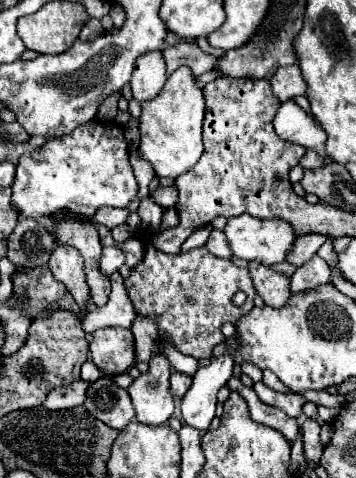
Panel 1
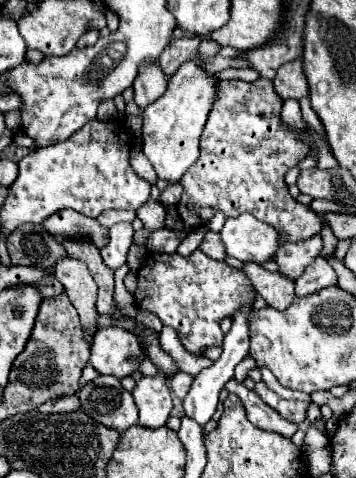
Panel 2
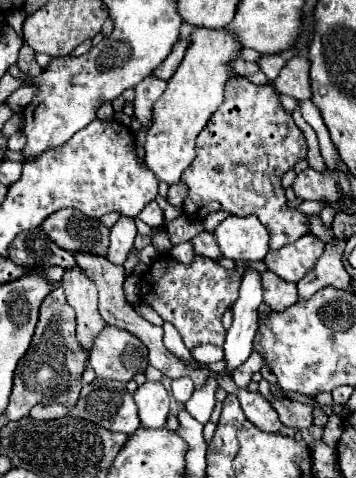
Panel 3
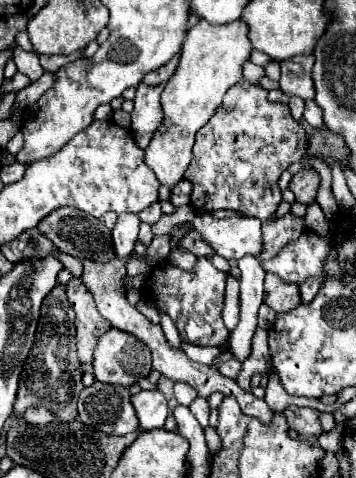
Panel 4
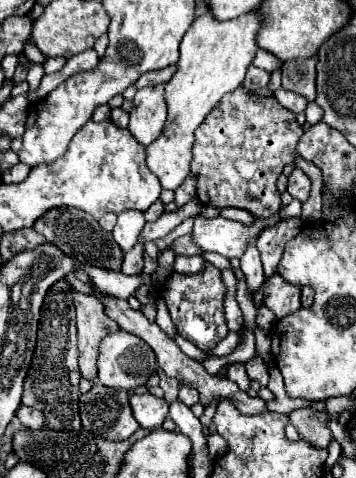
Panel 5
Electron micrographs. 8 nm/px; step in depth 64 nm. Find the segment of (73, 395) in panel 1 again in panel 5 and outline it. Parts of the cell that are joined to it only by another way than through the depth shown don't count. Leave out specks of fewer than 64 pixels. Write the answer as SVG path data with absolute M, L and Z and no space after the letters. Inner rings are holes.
M22 406L22 408L18 408L16 416L18 416L18 418L20 418L20 422L22 422L24 426L28 426L28 428L42 428L42 426L46 424L44 414L42 414L40 410L36 410L36 408Z

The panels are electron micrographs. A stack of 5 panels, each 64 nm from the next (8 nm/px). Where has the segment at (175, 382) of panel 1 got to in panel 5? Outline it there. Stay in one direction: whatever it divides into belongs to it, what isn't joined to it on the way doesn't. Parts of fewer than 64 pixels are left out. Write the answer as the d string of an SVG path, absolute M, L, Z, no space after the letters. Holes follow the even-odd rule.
M180 386L178 388L178 398L180 398L180 402L184 402L186 406L192 406L192 404L196 404L198 402L198 392L194 390L194 388L188 388L188 386Z

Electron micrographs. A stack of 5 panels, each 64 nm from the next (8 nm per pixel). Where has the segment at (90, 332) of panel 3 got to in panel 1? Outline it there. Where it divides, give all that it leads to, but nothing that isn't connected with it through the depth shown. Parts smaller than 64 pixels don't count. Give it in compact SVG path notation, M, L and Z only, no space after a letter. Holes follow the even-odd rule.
M56 240L48 266L56 280L60 280L72 292L72 296L76 296L78 304L90 304L90 288L84 276L84 262L76 248Z

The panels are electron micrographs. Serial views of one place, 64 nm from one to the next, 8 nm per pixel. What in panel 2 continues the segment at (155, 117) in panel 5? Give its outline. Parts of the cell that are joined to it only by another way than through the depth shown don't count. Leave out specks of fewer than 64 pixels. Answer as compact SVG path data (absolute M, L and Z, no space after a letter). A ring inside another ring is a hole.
M158 60L154 62L142 62L138 66L138 76L132 84L134 88L134 102L140 108L146 108L150 102L154 102L156 98L160 98L166 90L166 74L162 72Z

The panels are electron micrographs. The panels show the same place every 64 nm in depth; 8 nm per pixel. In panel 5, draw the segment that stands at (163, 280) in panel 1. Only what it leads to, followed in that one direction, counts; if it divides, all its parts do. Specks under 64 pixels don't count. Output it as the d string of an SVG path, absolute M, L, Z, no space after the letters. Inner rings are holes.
M206 264L204 270L192 276L172 272L160 290L160 296L164 298L170 310L170 316L172 316L172 322L176 324L178 334L190 340L190 336L186 336L186 324L188 324L188 318L192 316L192 344L208 352L228 334L226 320L224 320L224 306L222 306L224 294L226 294L226 286L222 282L222 274L212 264Z

